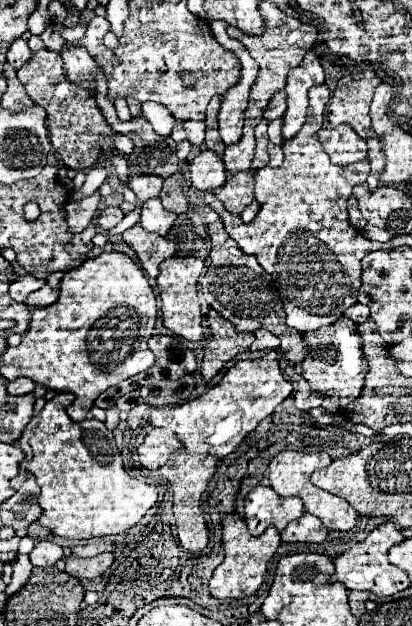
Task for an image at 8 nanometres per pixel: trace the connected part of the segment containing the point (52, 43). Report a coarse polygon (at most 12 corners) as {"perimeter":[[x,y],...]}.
{"perimeter":[[52,24],[40,34],[48,50],[62,50],[64,26]]}

